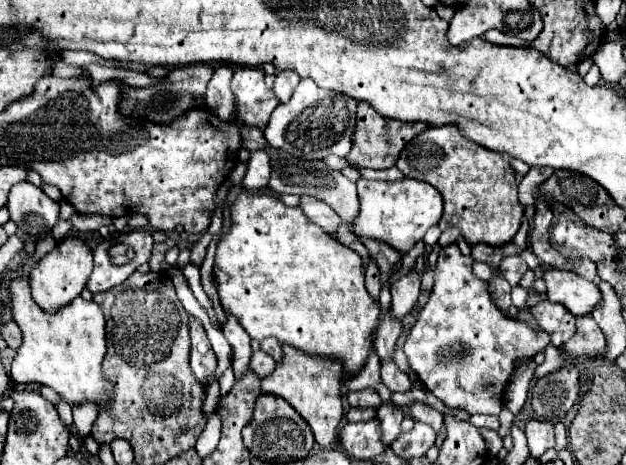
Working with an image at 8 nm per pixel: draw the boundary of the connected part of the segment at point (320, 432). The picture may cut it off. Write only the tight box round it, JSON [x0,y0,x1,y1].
[261,345,343,447]

